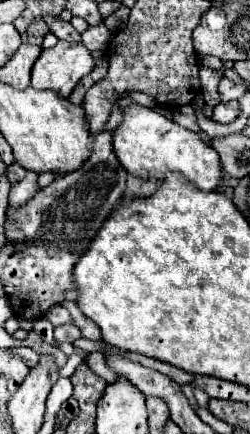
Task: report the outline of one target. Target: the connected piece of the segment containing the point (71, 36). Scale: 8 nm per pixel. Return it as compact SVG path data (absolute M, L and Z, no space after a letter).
M48 16L46 24L50 26L50 32L56 38L66 40L66 42L80 42L80 34L74 30L74 26L70 22L64 22L64 20L56 18L56 16Z

